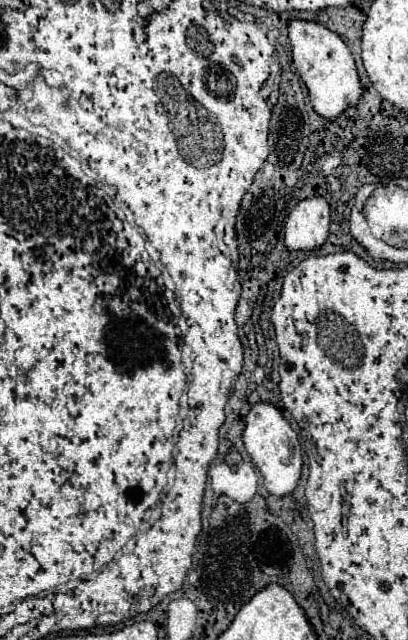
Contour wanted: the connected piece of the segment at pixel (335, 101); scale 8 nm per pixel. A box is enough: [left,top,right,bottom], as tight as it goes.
[288,20,362,120]

